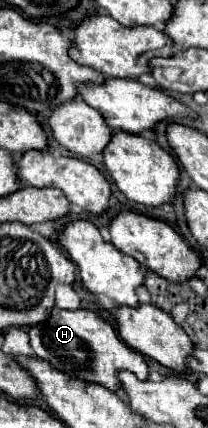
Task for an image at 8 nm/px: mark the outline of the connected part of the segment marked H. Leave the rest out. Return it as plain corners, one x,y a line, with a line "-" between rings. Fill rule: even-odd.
53,308
47,322
35,324
29,328
29,338
31,338
31,348
35,350
37,358
47,360
55,370
59,370
59,372
69,370
65,374
75,376
83,382
101,384
113,392
117,392
121,388
119,378
117,378
117,372
121,372
121,370
129,370
141,380
147,380
147,376
149,376
145,358
139,352
135,352
133,348
129,348
117,336
115,328
93,310
79,308
79,310
69,312
69,310
-
79,364
87,364
87,366
81,370

